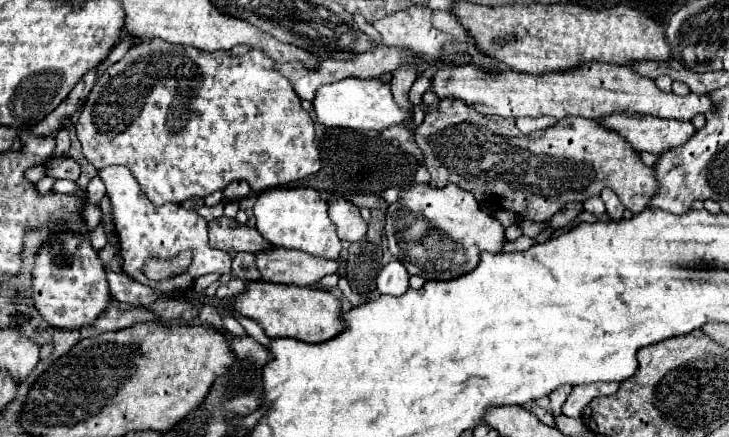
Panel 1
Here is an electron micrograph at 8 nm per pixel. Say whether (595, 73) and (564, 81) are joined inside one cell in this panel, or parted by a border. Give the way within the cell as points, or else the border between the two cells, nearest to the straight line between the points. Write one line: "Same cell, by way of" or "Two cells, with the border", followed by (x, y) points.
Same cell, by way of (580, 80)

